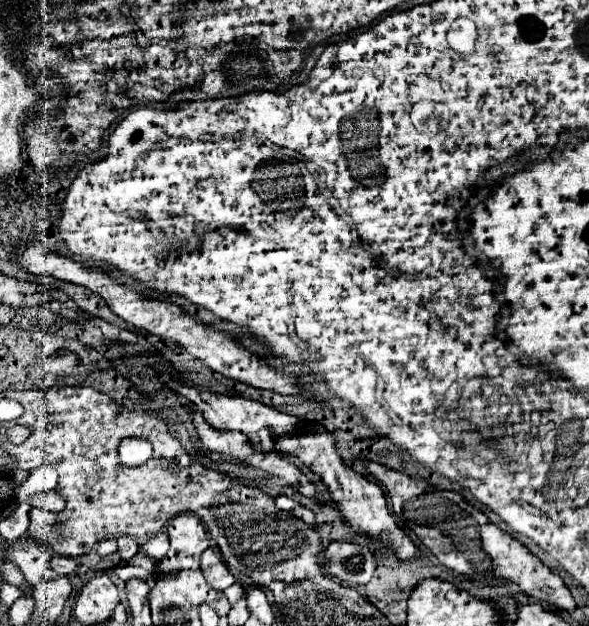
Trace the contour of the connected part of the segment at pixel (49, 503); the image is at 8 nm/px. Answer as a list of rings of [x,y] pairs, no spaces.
[[[54,490],[34,494],[34,496],[30,496],[28,502],[30,502],[32,506],[38,506],[38,508],[44,508],[44,510],[50,510],[50,512],[60,512],[60,510],[64,508],[62,496],[58,496]]]

